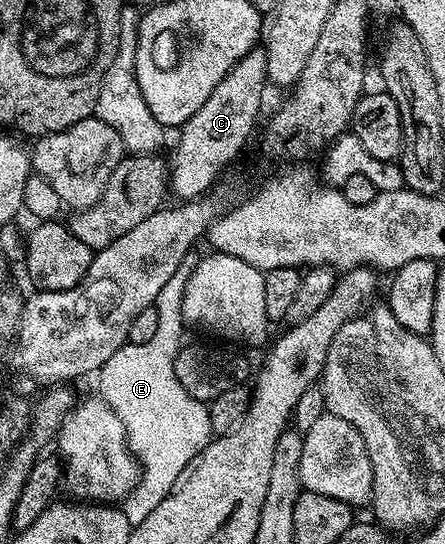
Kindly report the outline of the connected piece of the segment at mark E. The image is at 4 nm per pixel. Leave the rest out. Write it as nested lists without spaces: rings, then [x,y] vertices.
[[[158,329],[151,340],[137,345],[123,345],[106,363],[100,368],[98,380],[100,380],[99,396],[104,402],[122,419],[122,427],[128,436],[128,450],[140,464],[140,481],[132,488],[130,495],[125,497],[122,508],[126,519],[131,525],[142,523],[166,495],[170,495],[170,487],[174,487],[174,479],[182,475],[182,467],[194,459],[208,446],[210,430],[208,427],[208,405],[203,401],[186,395],[186,387],[178,383],[174,375],[174,359],[182,347],[186,337],[186,329]]]

